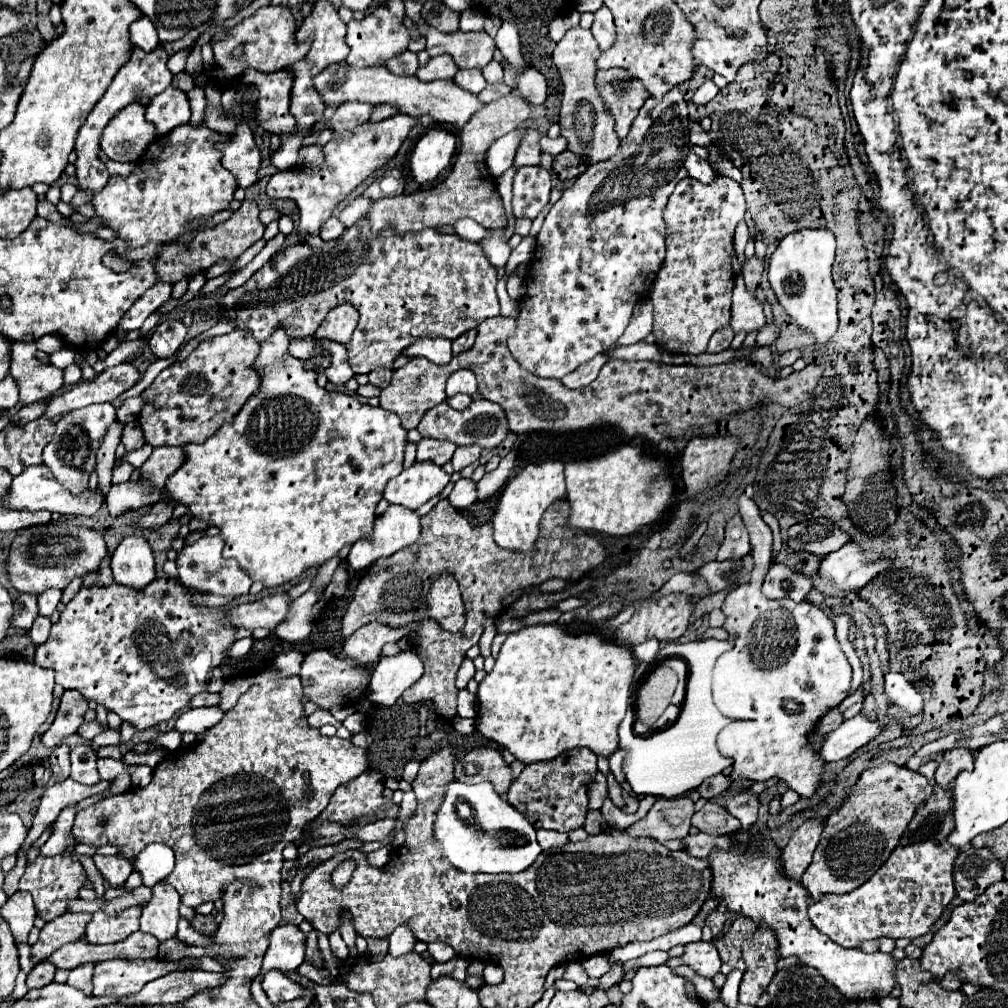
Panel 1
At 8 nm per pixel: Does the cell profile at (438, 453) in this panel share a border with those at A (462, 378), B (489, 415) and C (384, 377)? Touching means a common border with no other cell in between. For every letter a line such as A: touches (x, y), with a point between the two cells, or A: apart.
A: apart
B: touches (441, 439)
C: apart

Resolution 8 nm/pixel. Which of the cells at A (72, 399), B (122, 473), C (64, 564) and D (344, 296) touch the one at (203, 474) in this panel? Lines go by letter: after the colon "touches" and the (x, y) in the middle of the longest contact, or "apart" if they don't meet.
A: apart
B: apart
C: apart
D: touches (273, 331)

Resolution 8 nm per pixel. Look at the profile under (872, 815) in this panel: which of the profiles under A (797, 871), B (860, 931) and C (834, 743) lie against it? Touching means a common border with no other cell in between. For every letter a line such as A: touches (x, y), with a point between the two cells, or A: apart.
A: touches (813, 853)
B: touches (888, 856)
C: apart

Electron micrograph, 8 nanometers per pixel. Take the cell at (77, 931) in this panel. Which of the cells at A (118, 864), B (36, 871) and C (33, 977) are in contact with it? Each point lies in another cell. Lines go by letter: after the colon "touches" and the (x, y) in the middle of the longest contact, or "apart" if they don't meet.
A: apart
B: touches (56, 917)
C: touches (40, 962)

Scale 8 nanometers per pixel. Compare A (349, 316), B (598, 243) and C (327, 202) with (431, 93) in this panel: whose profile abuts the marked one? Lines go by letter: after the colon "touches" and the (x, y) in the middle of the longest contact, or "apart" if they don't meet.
A: apart
B: apart
C: touches (408, 115)

